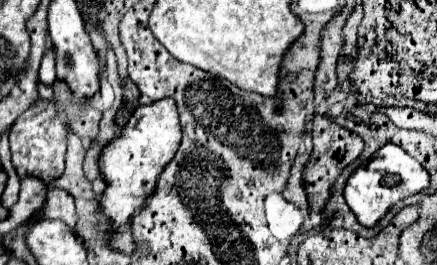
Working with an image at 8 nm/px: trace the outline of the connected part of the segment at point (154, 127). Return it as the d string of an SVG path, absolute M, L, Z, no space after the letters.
M164 98L148 106L138 106L128 124L122 128L122 134L122 138L110 142L104 148L100 158L100 170L110 184L100 196L100 206L114 228L126 224L136 210L142 210L146 206L148 198L154 192L154 182L158 174L174 158L180 146L182 128L176 112L176 102Z

